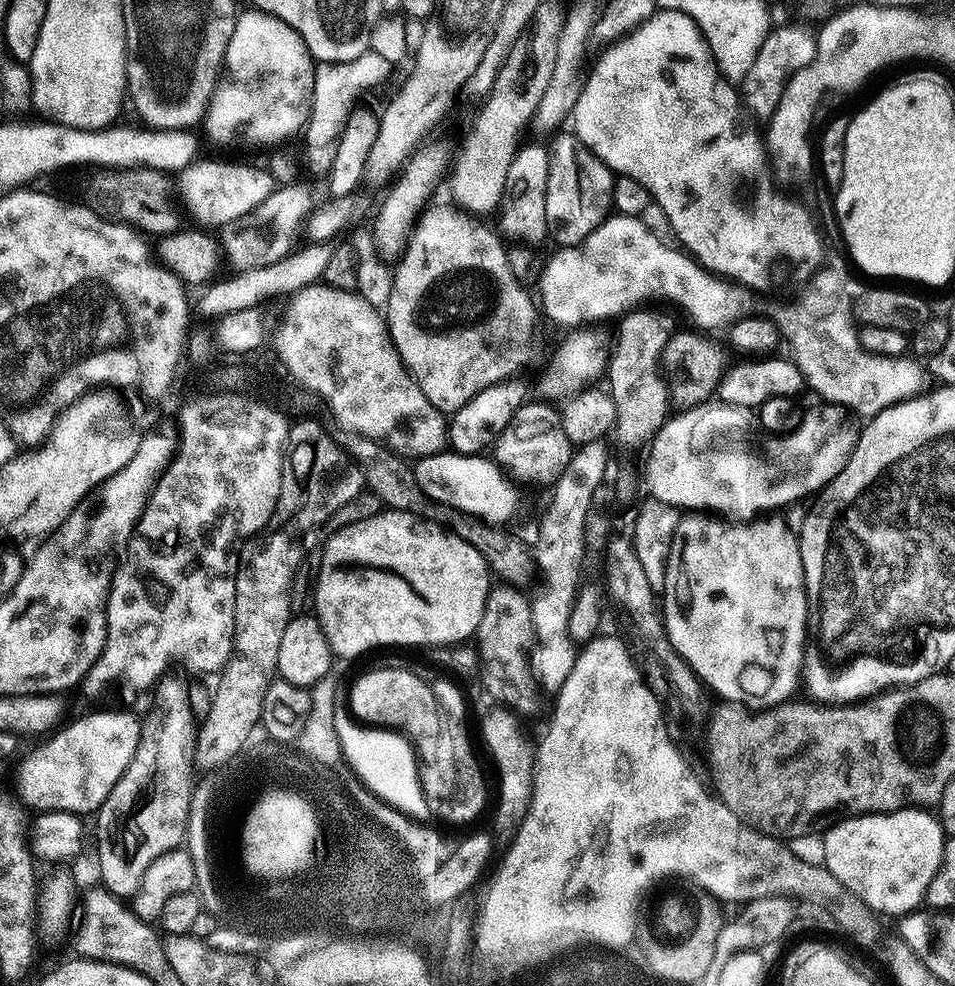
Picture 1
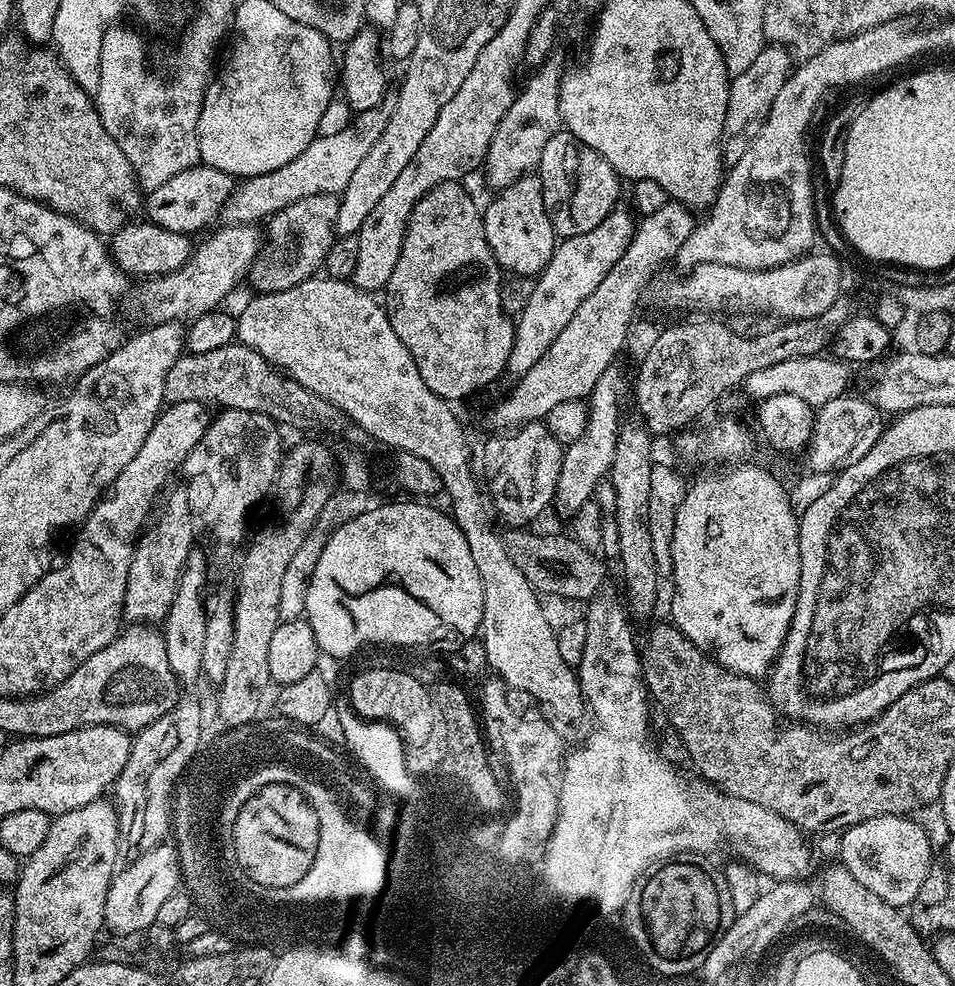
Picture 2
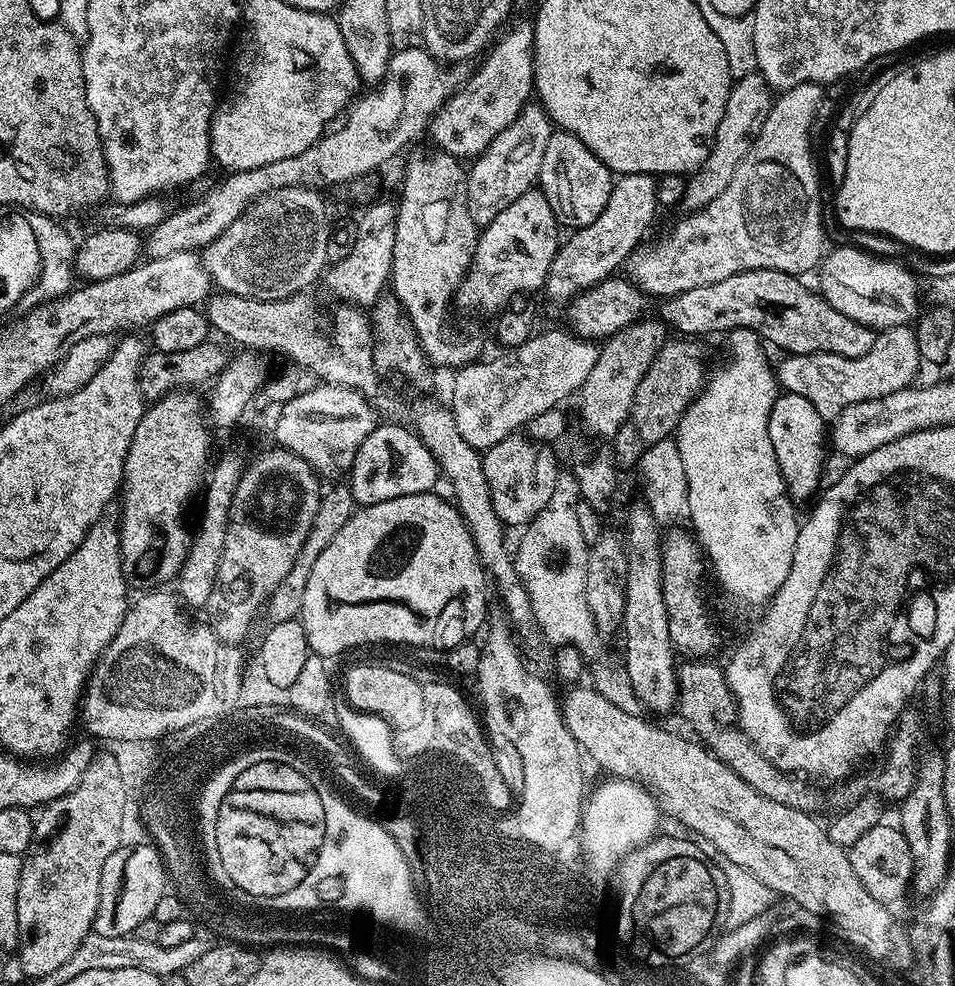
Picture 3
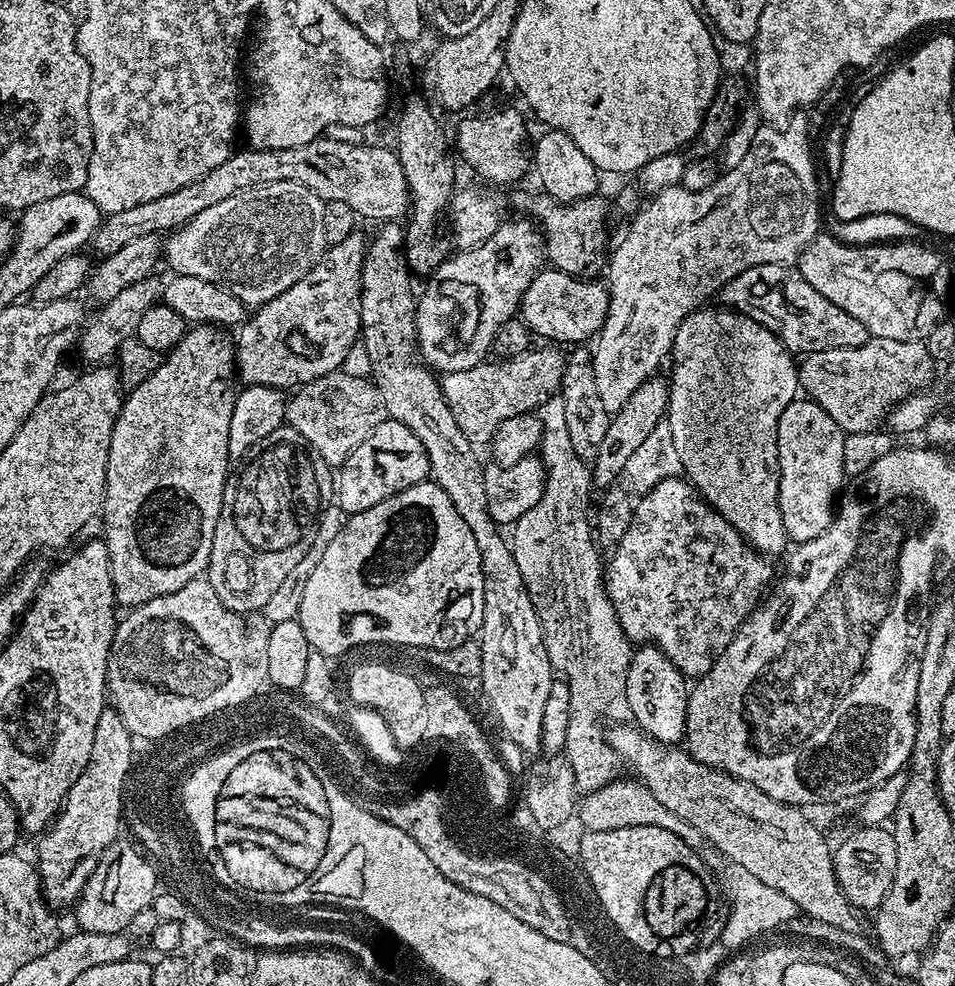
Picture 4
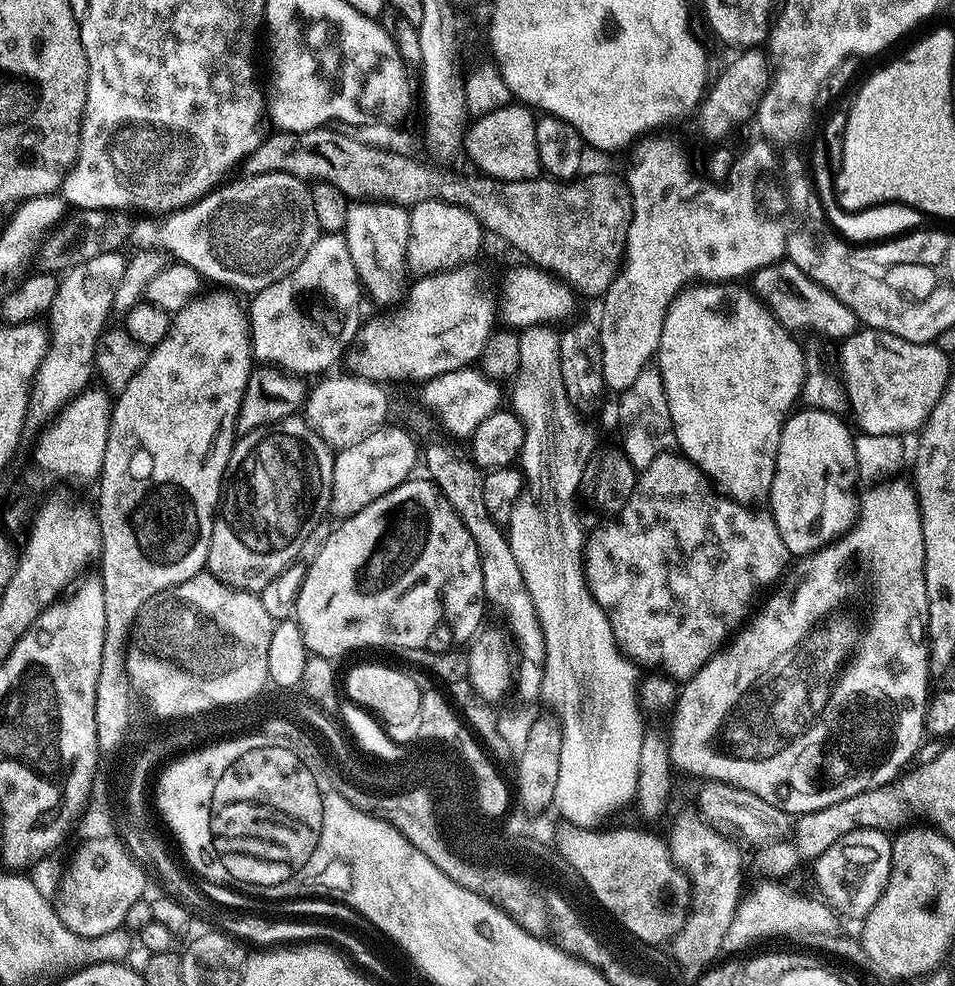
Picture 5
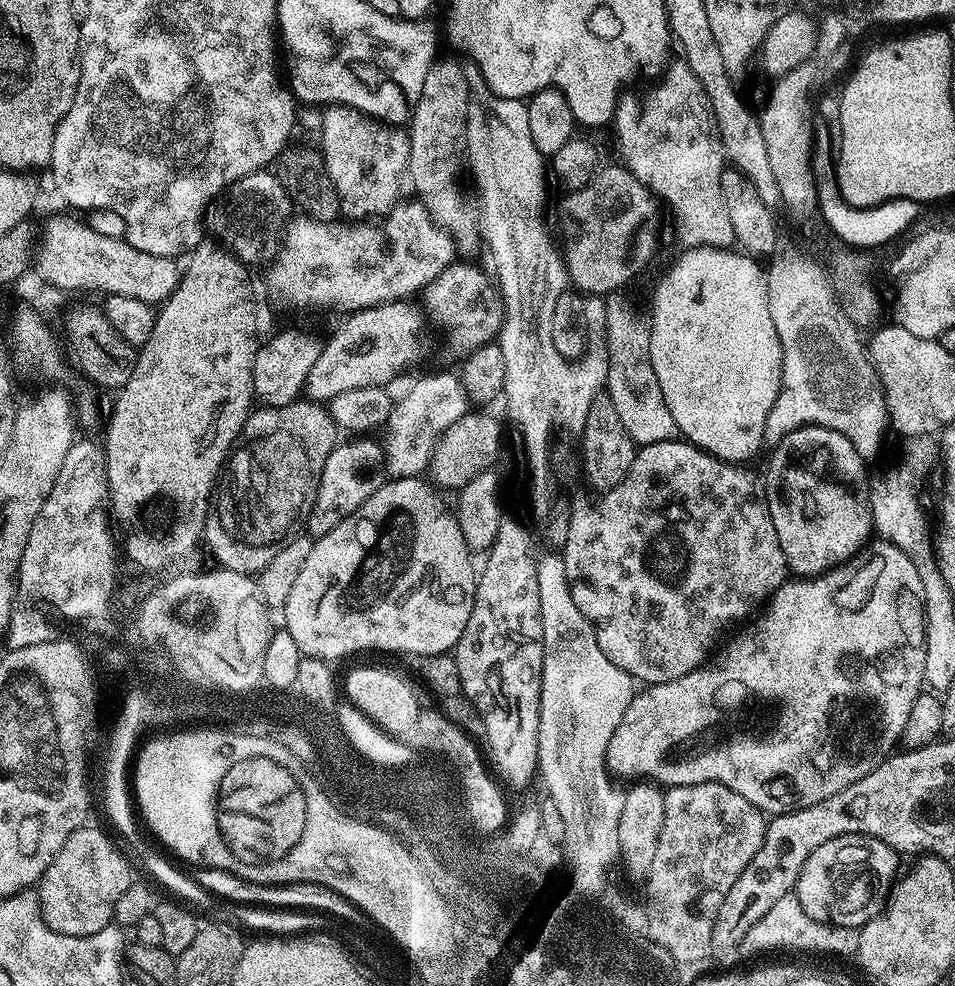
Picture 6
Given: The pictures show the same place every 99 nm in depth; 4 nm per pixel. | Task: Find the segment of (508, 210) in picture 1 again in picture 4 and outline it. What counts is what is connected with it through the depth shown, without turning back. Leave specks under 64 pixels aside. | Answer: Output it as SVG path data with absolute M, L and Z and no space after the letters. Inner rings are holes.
M516 218L520 220L505 219L498 226L498 230L494 230L494 234L490 234L490 238L486 238L486 242L482 242L477 248L466 248L457 251L457 256L449 255L447 258L441 260L440 264L427 277L428 285L424 288L424 296L419 297L416 306L416 338L418 341L418 352L425 364L429 368L435 370L440 374L447 374L450 372L457 372L458 370L470 370L474 366L485 363L489 359L490 353L493 351L493 344L495 338L506 321L515 317L520 311L520 303L526 294L526 290L530 286L530 282L536 276L536 273L545 267L546 257L544 254L544 234L539 227L531 219Z

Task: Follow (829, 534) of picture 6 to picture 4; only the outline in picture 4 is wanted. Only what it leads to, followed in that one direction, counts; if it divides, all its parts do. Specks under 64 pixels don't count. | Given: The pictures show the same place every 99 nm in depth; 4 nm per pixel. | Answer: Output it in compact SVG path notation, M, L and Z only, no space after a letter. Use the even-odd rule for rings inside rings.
M807 398L792 400L790 406L782 410L782 418L778 418L778 506L782 510L782 526L793 545L818 538L818 534L832 525L838 497L845 491L845 435L838 422L834 422L822 406Z

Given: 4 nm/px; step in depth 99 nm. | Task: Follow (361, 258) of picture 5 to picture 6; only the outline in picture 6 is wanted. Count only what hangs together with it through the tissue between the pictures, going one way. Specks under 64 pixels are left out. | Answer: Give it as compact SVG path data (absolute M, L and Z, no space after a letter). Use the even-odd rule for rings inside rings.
M334 104L323 109L319 151L340 203L340 215L348 222L368 222L371 216L387 217L400 196L400 179L405 179L410 142L403 127L375 120L365 112Z

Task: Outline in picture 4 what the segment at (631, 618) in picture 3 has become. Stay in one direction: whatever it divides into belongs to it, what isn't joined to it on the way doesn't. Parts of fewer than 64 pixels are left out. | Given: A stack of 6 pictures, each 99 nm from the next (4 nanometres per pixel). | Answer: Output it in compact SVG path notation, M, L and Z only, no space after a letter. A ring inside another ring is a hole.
M653 644L637 647L626 670L626 702L629 717L635 727L647 736L653 736L658 743L676 746L685 739L686 718L688 717L689 681Z

